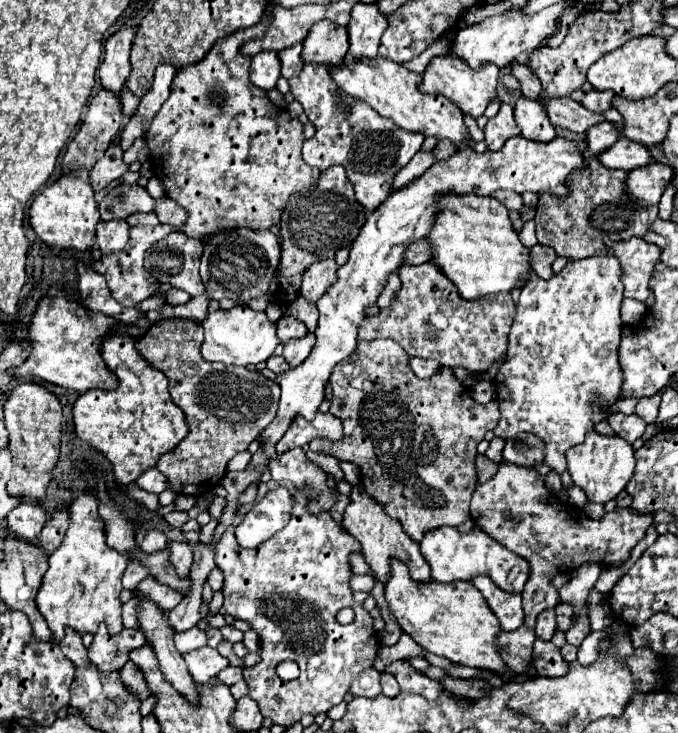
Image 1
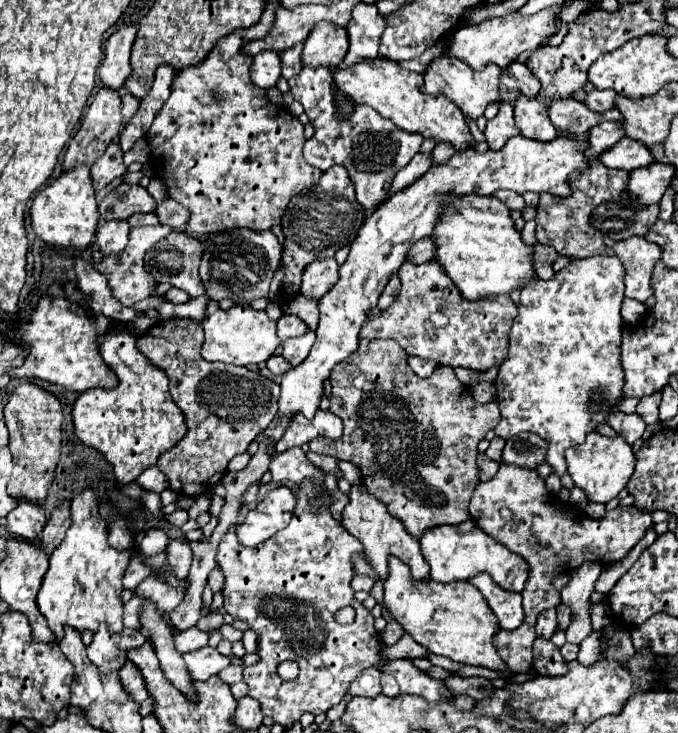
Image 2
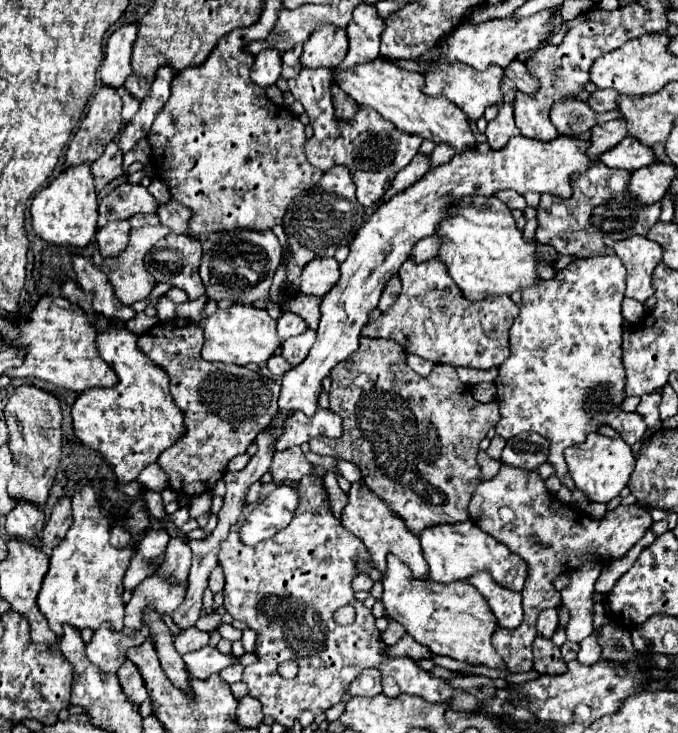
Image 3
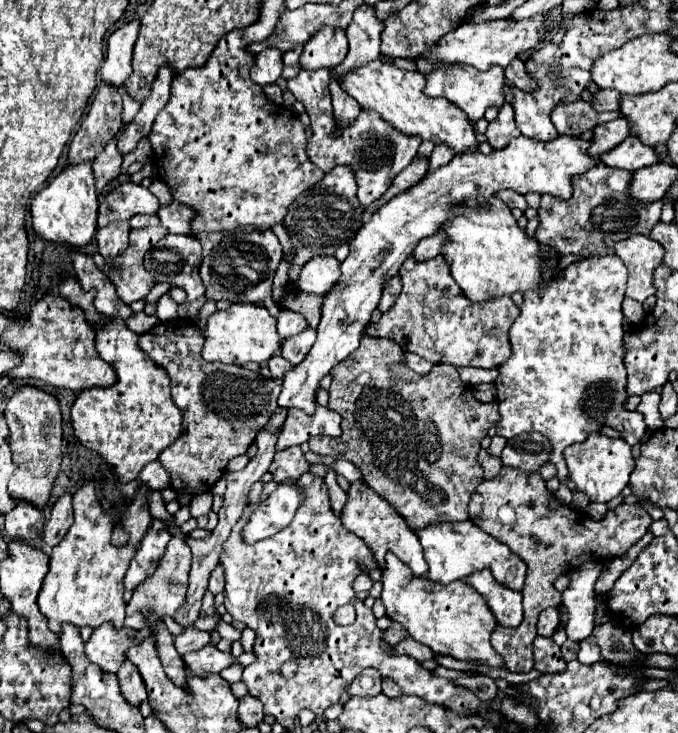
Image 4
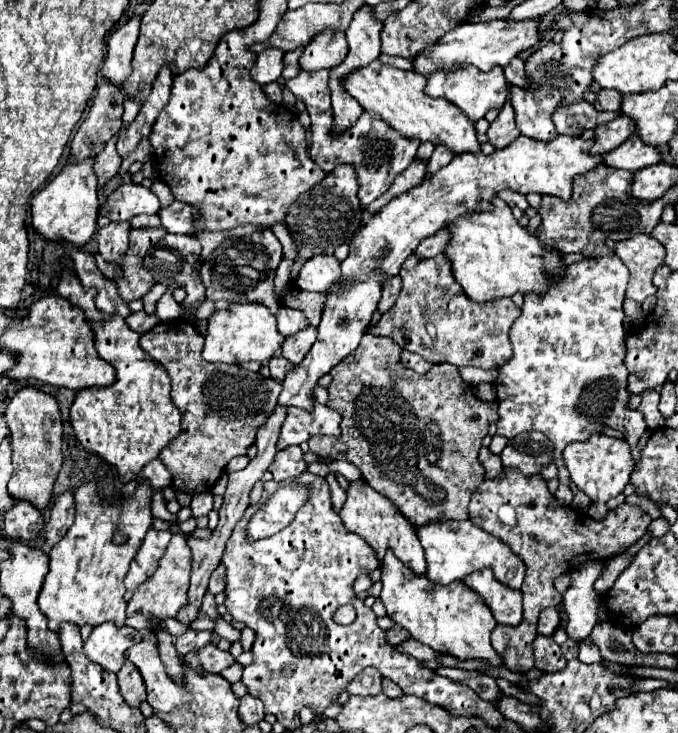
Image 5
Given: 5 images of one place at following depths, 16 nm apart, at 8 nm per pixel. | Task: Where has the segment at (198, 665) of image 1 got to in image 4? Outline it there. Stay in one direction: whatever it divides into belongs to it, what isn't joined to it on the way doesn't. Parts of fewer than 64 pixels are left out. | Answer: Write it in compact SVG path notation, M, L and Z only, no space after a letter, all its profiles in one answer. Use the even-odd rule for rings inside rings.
M204 646L196 652L188 652L184 654L184 662L188 666L188 670L194 676L206 678L210 674L218 674L224 668L228 668L230 664L234 664L234 656L232 654L224 654L220 652L216 646Z

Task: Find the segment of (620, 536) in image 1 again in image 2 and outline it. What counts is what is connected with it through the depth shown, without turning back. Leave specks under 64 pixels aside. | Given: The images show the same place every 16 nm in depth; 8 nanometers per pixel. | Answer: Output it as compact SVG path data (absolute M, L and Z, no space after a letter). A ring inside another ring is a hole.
M500 464L498 474L476 486L470 502L472 520L494 540L508 546L512 552L530 562L530 576L522 590L524 622L510 634L496 634L496 648L512 674L526 674L532 666L530 648L536 640L536 618L542 610L560 602L558 590L552 586L552 578L566 570L566 566L580 566L584 562L614 564L628 556L636 542L652 526L652 516L636 512L636 508L616 508L606 512L600 520L584 516L574 506L560 504L558 496L548 492L544 479L536 470L516 468L514 464ZM560 602L556 606L556 614L558 614L558 628L560 630L566 630L570 626L570 620L572 620L572 610L566 604Z

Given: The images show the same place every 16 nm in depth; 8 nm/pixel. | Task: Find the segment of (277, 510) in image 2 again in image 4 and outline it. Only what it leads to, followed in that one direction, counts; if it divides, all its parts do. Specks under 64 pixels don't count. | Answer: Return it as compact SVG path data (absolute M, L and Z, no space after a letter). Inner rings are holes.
M297 483L280 485L268 497L268 504L264 502L257 512L251 515L243 528L242 540L246 540L246 544L256 544L264 538L274 536L280 528L288 526L300 502L302 494Z

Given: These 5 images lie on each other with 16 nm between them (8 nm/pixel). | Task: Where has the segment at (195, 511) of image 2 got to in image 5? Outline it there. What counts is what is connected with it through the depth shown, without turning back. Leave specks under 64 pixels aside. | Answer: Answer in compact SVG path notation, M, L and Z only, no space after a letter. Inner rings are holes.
M209 491L193 495L190 505L192 517L207 516L213 509L213 497L213 494Z

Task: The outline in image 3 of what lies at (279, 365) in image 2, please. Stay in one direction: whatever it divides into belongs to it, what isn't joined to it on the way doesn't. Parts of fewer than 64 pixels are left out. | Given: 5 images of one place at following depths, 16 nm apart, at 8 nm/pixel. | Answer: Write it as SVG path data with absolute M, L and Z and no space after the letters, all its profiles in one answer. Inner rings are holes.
M272 356L268 360L268 370L274 374L274 378L280 378L284 372L288 372L292 366L282 356Z

